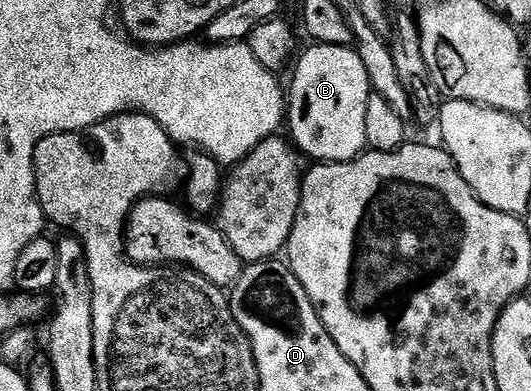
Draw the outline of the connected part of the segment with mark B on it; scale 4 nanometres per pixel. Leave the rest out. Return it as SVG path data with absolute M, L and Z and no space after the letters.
M347 45L308 46L310 49L292 66L293 86L287 89L287 129L293 132L291 141L302 154L305 153L317 163L334 161L354 161L366 152L367 139L367 103L371 96L367 67L359 59L356 48Z

